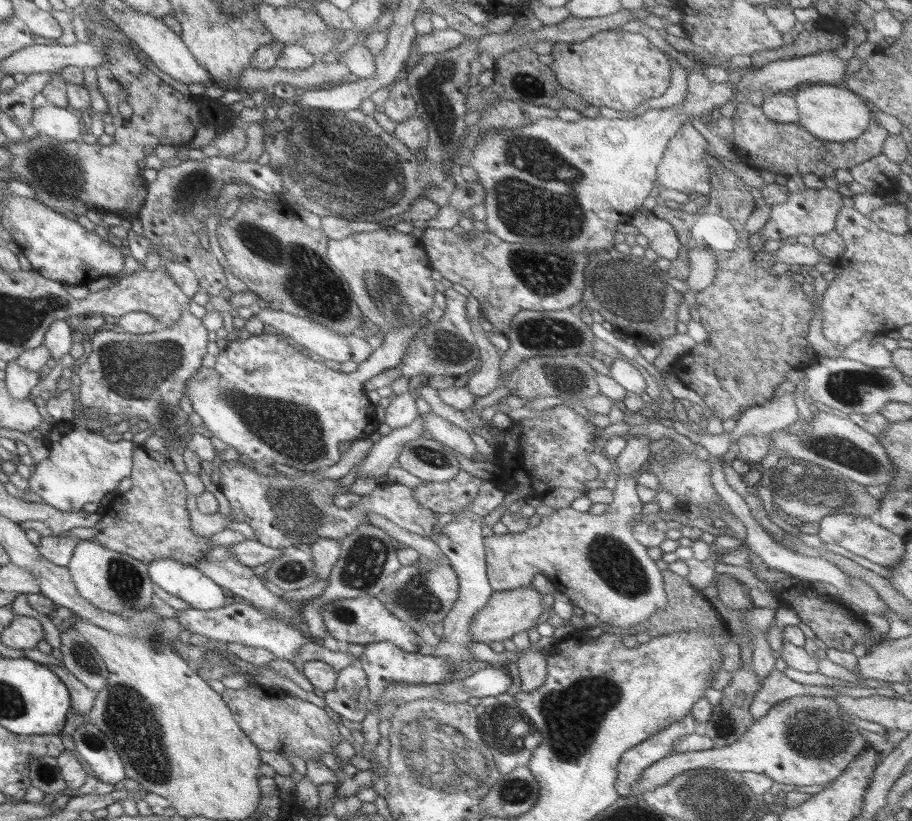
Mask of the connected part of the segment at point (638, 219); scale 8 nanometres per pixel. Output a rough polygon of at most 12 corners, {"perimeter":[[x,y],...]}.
{"perimeter":[[639,207],[630,224],[656,254],[673,261],[681,247],[668,222]]}

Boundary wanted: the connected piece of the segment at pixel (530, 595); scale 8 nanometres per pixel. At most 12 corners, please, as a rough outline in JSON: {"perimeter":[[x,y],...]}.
{"perimeter":[[533,586],[493,592],[472,617],[472,641],[503,643],[538,624]]}

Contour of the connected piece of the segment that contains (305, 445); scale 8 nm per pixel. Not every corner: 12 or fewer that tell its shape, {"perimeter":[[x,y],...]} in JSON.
{"perimeter":[[278,334],[229,341],[185,395],[242,457],[312,473],[380,422],[365,382]]}

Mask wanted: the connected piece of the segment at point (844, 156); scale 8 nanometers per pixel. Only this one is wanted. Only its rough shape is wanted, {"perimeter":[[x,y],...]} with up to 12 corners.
{"perimeter":[[738,103],[733,154],[790,178],[834,177],[882,155],[872,110],[855,140],[830,143],[801,124]]}

